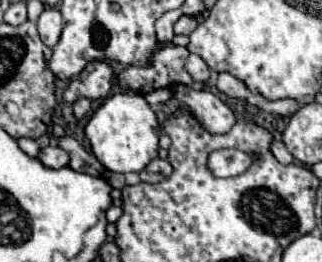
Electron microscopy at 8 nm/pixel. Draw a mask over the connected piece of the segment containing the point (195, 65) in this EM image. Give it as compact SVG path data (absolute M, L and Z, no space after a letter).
M189 55L187 59L187 71L193 77L193 81L207 81L209 79L209 67L199 55Z

